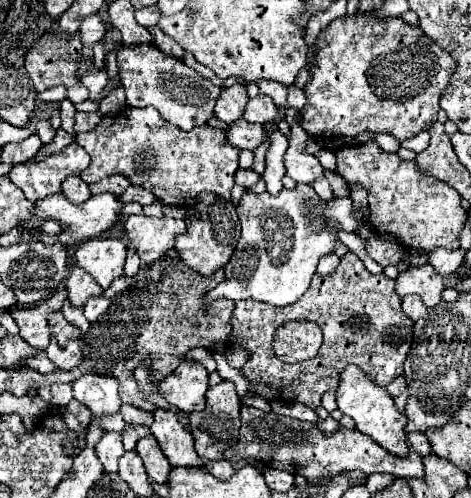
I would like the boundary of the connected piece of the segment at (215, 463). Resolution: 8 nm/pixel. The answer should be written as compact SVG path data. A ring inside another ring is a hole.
M206 460L206 470L222 480L228 480L236 472L228 460Z

